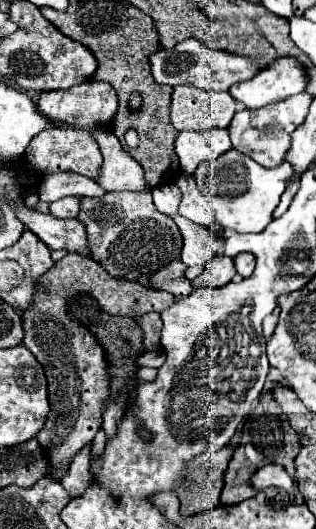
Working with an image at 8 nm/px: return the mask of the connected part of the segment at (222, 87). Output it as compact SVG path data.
M187 39L175 45L175 49L159 49L151 55L151 71L155 81L163 85L195 85L205 91L227 91L231 85L251 79L257 71L259 65L251 65L247 57L239 57L237 53L227 53L227 51L211 51L203 41L199 39Z

